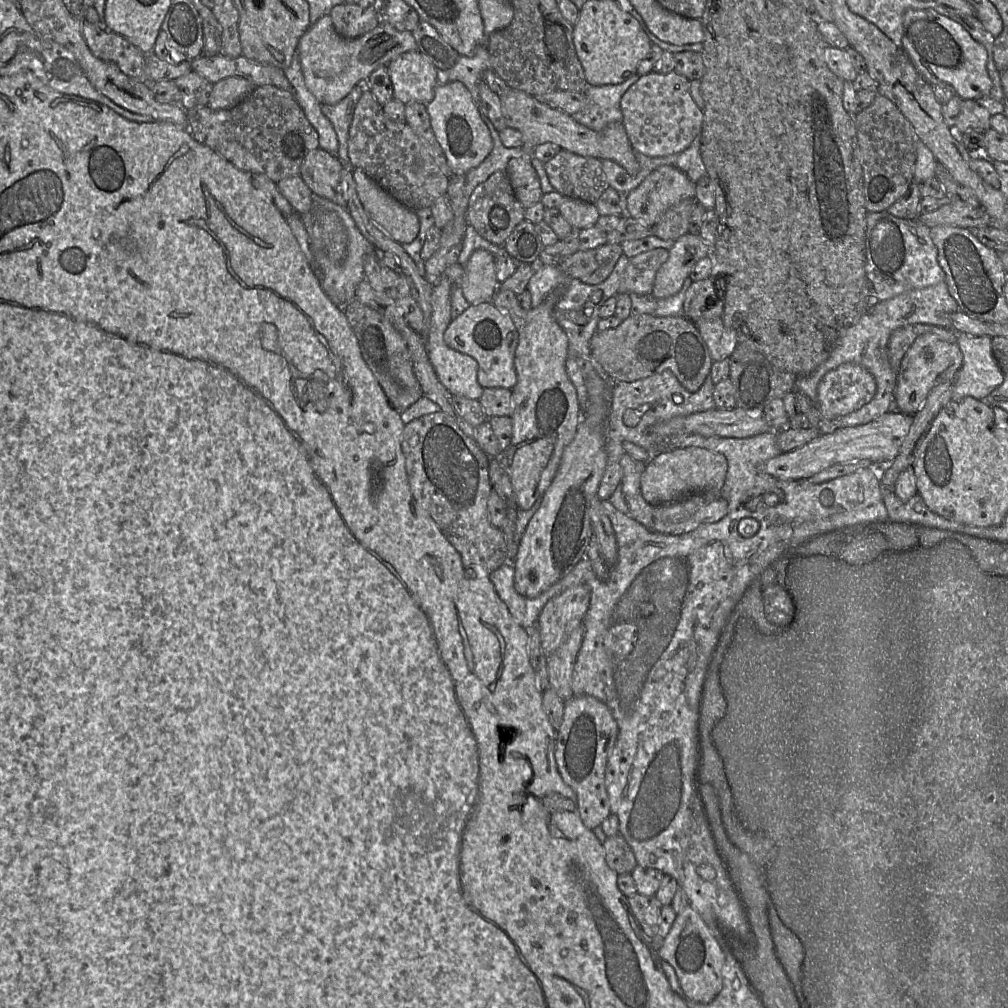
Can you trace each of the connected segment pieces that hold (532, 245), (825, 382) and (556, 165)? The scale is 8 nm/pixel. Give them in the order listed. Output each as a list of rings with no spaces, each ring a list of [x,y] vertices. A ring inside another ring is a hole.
[[[524,219],[507,238],[504,248],[512,258],[531,264],[539,259],[544,246],[536,232],[535,225]]]
[[[843,363],[827,372],[817,387],[817,402],[825,420],[851,414],[874,397],[877,384],[863,366]]]
[[[561,149],[543,165],[552,187],[566,198],[595,204],[609,187],[598,158],[584,157]]]

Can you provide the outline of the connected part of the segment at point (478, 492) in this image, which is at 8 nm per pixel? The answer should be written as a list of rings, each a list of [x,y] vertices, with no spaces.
[[[444,412],[428,414],[404,425],[401,449],[414,500],[430,515],[449,543],[457,550],[464,566],[477,568],[479,575],[489,576],[506,564],[508,559],[503,531],[491,525],[487,512],[487,501],[492,489],[489,479],[491,458]]]

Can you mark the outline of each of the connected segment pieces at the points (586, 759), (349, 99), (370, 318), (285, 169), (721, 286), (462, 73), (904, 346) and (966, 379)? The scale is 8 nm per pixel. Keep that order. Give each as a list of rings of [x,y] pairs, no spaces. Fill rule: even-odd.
[[[589,695],[573,696],[566,701],[554,757],[561,778],[577,796],[580,818],[590,830],[601,825],[611,814],[605,771],[617,736],[617,722],[605,703]]]
[[[356,85],[351,92],[336,104],[321,104],[322,113],[329,119],[337,134],[339,147],[337,157],[343,168],[353,172],[355,169],[348,157],[349,127],[352,122],[354,109],[363,92]]]
[[[353,300],[344,314],[357,339],[361,356],[382,388],[389,404],[399,414],[423,396],[414,374],[409,349],[399,332],[380,312]]]
[[[273,85],[256,87],[231,109],[213,110],[206,105],[187,110],[186,116],[186,129],[198,143],[208,146],[239,170],[264,174],[276,184],[282,179],[299,176],[304,159],[311,151],[319,148],[318,134],[293,93]]]
[[[706,278],[694,281],[686,292],[684,317],[692,322],[722,318],[724,312],[725,280]]]
[[[486,45],[477,46],[472,56],[459,55],[455,65],[446,70],[437,71],[437,82],[446,84],[452,81],[462,82],[470,91],[473,101],[480,105],[479,84],[484,72],[491,69],[490,54]]]
[[[912,324],[894,330],[888,342],[888,357],[891,367],[898,372],[901,361],[917,337],[926,334],[944,333],[949,328],[926,324]]]
[[[957,334],[957,344],[962,353],[962,365],[952,389],[951,401],[966,397],[985,399],[1004,380],[993,353],[992,337]]]

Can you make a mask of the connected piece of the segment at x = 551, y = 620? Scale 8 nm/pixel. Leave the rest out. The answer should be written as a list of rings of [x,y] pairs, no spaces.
[[[579,583],[552,597],[543,606],[536,625],[540,632],[541,647],[546,656],[551,655],[575,628],[583,624],[590,598],[589,586]]]

